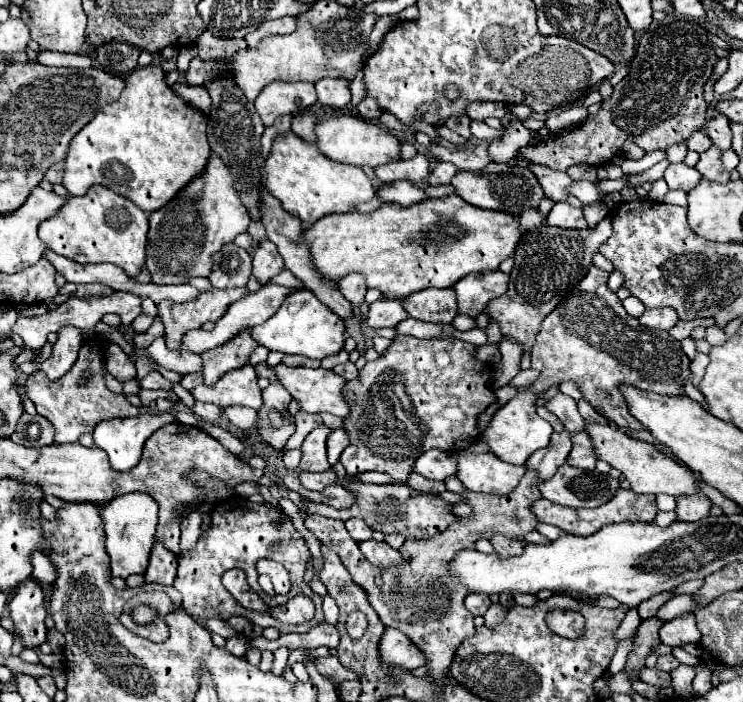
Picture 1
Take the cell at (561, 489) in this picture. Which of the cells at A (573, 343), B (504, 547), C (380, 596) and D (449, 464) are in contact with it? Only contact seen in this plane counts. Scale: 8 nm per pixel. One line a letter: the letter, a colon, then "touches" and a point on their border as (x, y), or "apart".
A: apart
B: apart
C: touches (539, 490)
D: apart

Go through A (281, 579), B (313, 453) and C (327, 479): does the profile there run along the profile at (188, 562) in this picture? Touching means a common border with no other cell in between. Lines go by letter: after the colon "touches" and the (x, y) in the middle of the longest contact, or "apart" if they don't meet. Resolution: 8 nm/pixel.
A: touches (279, 563)
B: apart
C: apart

